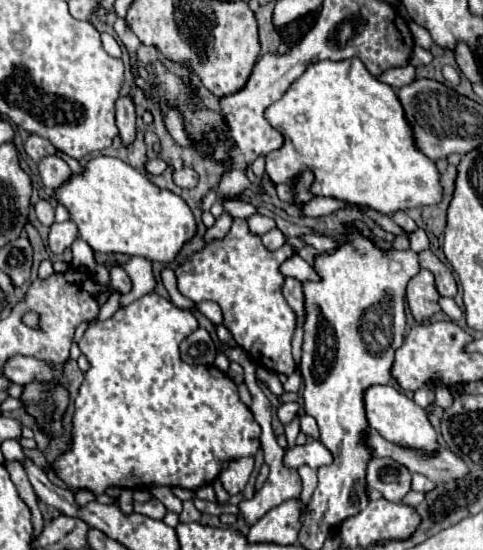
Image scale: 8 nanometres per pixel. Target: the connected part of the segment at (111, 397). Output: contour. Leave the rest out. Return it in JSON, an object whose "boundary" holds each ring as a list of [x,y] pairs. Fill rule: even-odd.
{"boundary":[[[158,293],[120,307],[106,321],[88,323],[78,343],[90,363],[80,385],[84,405],[74,405],[70,449],[60,453],[50,467],[68,487],[82,487],[98,497],[108,487],[148,491],[150,487],[164,485],[196,491],[216,481],[224,461],[256,455],[260,449],[260,427],[250,409],[240,401],[236,383],[216,367],[188,365],[180,359],[178,345],[196,329],[198,321],[190,311],[178,309]]]}

